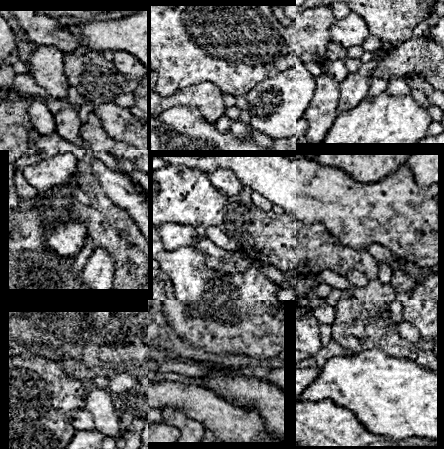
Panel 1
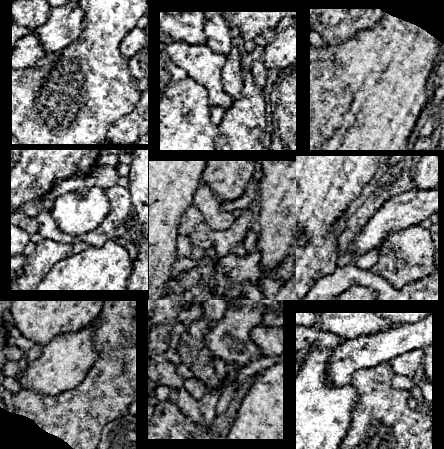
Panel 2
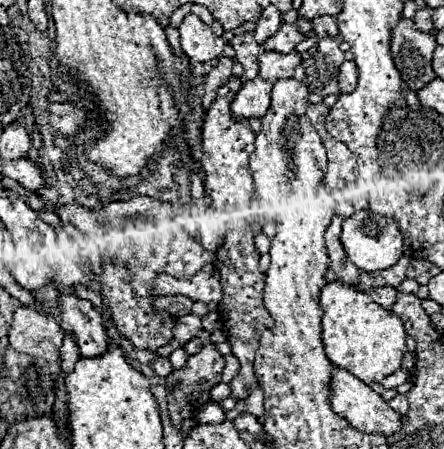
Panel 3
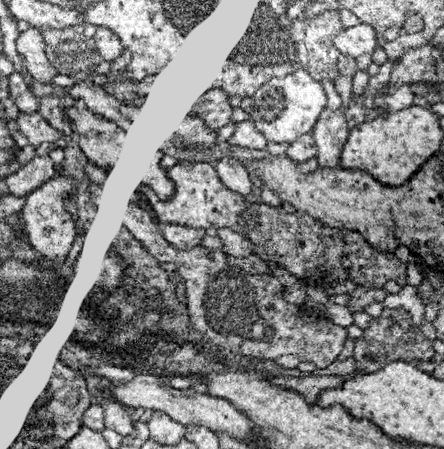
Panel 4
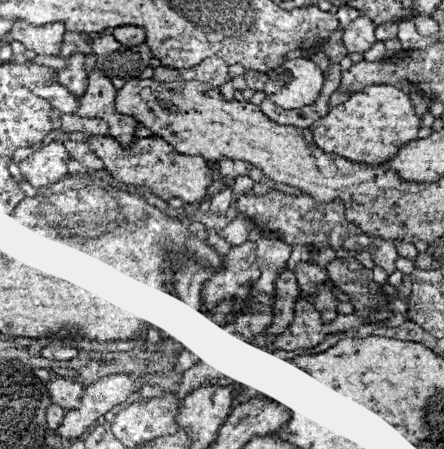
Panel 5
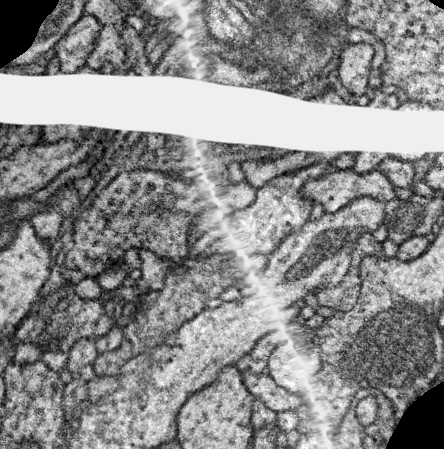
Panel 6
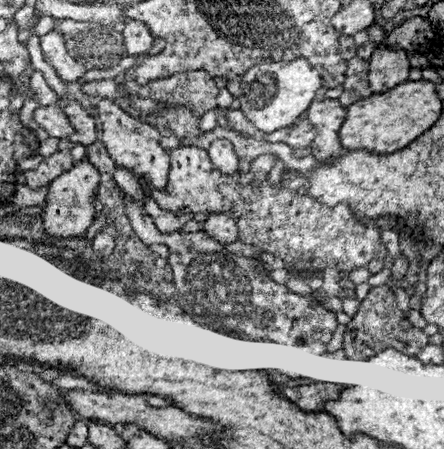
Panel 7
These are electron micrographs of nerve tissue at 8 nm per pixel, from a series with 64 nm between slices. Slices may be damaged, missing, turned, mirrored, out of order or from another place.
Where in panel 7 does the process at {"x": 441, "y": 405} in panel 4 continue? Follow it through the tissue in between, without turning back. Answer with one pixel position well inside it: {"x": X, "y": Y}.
{"x": 431, "y": 421}

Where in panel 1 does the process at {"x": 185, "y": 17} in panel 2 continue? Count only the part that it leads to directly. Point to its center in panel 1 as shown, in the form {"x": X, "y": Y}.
{"x": 68, "y": 123}

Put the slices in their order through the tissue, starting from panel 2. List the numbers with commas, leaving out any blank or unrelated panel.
2, 5, 3, 6, 1, 4, 7

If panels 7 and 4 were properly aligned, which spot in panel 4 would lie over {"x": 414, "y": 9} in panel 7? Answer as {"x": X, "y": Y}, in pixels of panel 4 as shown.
{"x": 416, "y": 36}

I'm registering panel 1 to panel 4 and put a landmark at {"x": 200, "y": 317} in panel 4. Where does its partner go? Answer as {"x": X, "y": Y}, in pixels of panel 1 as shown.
{"x": 172, "y": 302}

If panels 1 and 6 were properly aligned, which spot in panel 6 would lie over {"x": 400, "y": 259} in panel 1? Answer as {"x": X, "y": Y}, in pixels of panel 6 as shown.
{"x": 97, "y": 399}

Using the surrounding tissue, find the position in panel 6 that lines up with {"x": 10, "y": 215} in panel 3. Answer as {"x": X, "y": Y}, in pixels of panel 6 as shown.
{"x": 109, "y": 43}

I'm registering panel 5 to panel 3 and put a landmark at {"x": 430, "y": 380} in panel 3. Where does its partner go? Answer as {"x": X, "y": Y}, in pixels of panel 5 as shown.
{"x": 440, "y": 77}

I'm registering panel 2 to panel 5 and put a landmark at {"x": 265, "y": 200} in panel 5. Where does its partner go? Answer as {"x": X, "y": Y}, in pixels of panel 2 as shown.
{"x": 198, "y": 260}

